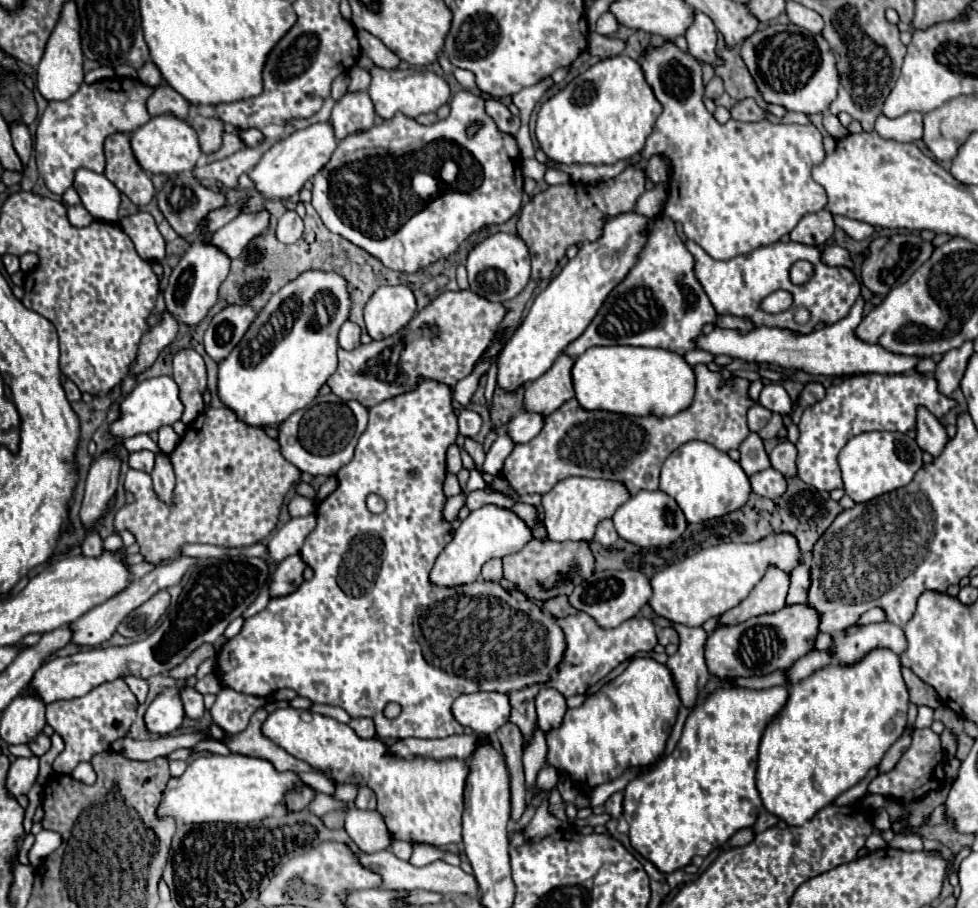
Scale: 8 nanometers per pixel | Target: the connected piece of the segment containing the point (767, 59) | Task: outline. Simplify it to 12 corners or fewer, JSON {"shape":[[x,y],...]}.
{"shape":[[792,23],[740,57],[766,103],[814,115],[836,99],[836,59]]}

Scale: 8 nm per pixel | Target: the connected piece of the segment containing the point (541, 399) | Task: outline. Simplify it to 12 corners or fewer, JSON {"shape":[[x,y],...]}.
{"shape":[[566,353],[526,387],[524,409],[550,415],[574,397]]}

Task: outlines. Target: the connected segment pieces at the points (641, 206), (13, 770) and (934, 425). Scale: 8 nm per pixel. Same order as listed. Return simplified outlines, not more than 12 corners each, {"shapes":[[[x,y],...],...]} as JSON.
{"shapes":[[[666,185],[644,191],[634,213],[654,219],[664,209]],[[38,757],[10,765],[6,791],[28,795],[38,775]],[[918,409],[916,443],[938,457],[948,435],[926,409]]]}

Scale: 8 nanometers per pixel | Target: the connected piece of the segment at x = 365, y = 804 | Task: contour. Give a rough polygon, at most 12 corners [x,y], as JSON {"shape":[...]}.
{"shape":[[368,787],[356,795],[356,807],[360,811],[374,811],[376,799]]}

